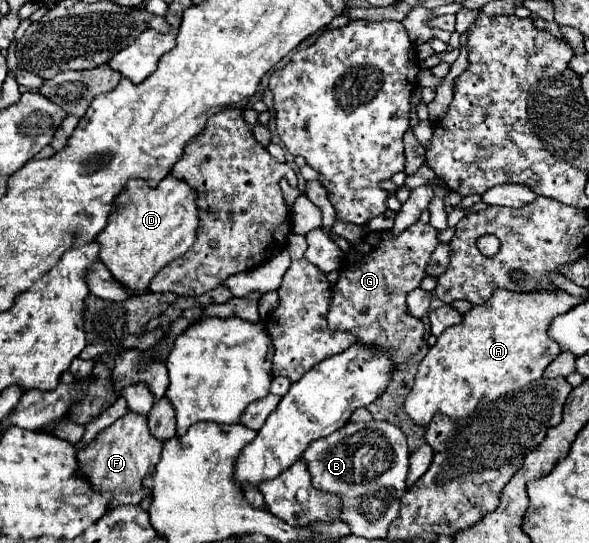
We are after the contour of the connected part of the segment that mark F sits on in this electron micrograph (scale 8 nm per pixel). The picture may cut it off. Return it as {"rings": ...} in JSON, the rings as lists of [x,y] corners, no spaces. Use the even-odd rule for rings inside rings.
{"rings":[[[127,411],[111,427],[101,431],[93,439],[93,443],[89,443],[85,449],[77,453],[77,461],[79,461],[77,475],[85,477],[91,483],[93,491],[113,495],[113,501],[109,501],[109,509],[121,505],[139,505],[145,497],[151,495],[151,489],[143,487],[143,479],[149,473],[153,473],[155,463],[159,461],[161,455],[161,447],[163,443],[151,437],[147,429],[147,417]]]}

